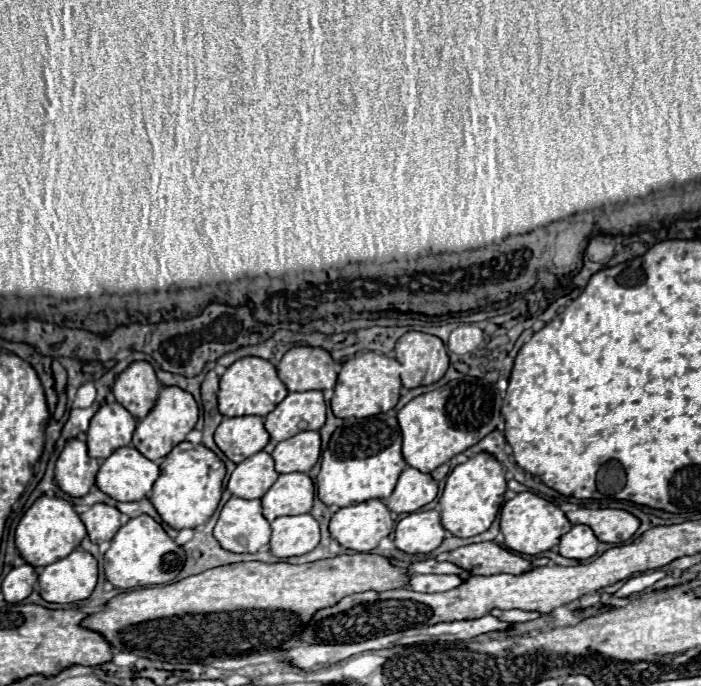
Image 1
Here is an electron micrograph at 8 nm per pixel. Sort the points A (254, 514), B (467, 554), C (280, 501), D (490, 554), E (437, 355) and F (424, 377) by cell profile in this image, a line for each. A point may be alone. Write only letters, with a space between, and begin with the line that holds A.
A
B D
C
E F

